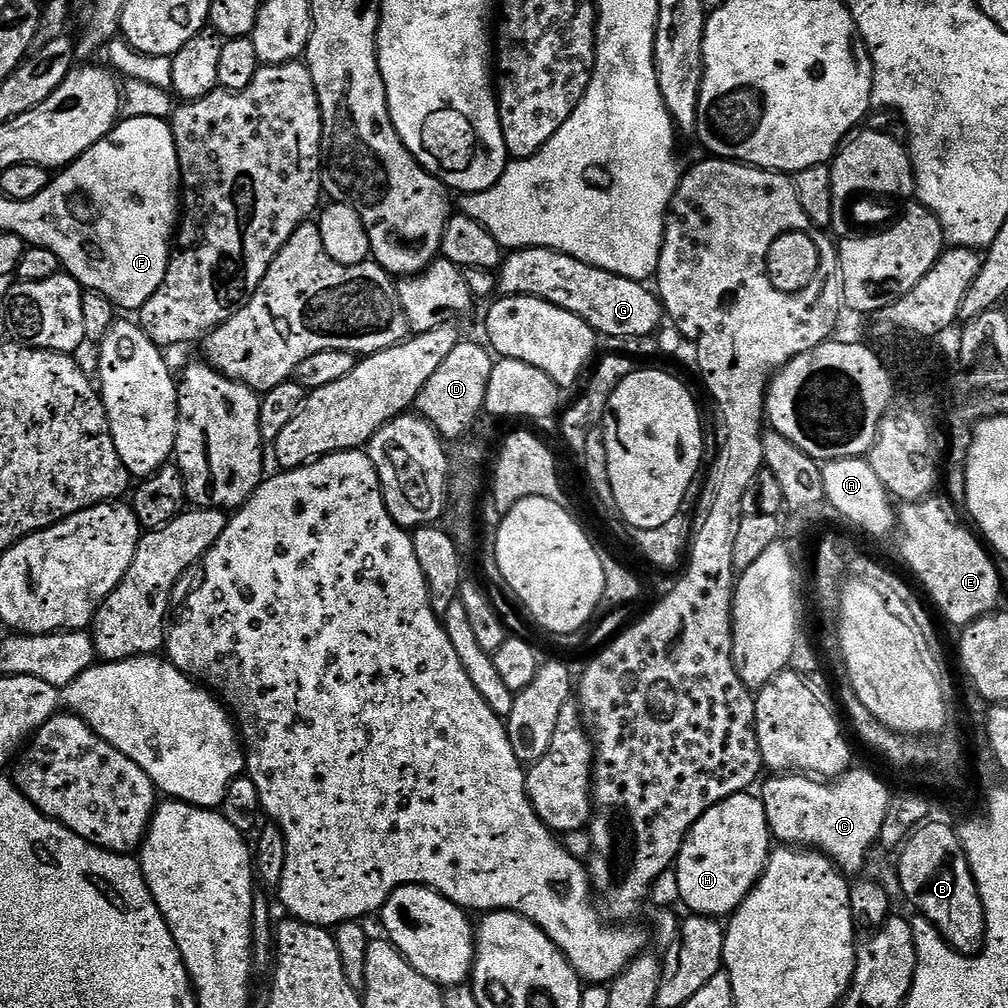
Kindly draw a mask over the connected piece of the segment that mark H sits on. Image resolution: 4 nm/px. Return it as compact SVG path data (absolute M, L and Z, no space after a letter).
M741 794L726 798L721 804L715 804L706 810L704 817L688 830L688 837L684 840L674 865L680 899L683 906L688 907L687 911L697 916L731 917L764 873L770 855L768 840L770 841L770 833L763 799L756 797L755 800L752 794Z

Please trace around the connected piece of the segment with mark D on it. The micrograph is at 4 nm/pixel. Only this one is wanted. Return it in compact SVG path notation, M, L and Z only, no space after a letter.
M468 338L461 339L460 344L450 350L446 362L442 362L442 366L438 366L434 374L430 374L430 382L422 386L416 399L415 411L430 421L445 441L459 441L485 411L484 399L490 386L494 356L483 343L481 344L475 344Z

